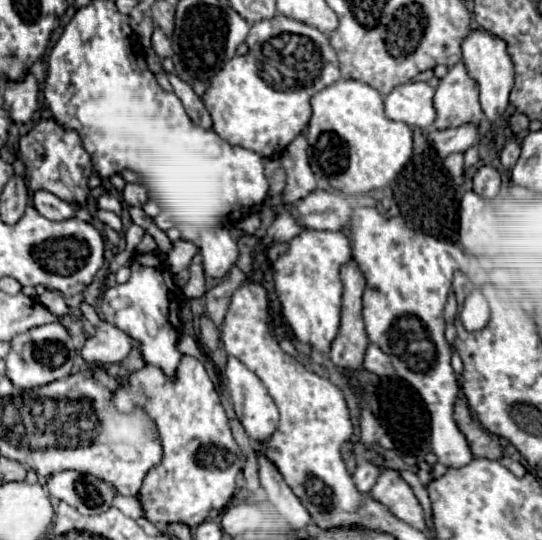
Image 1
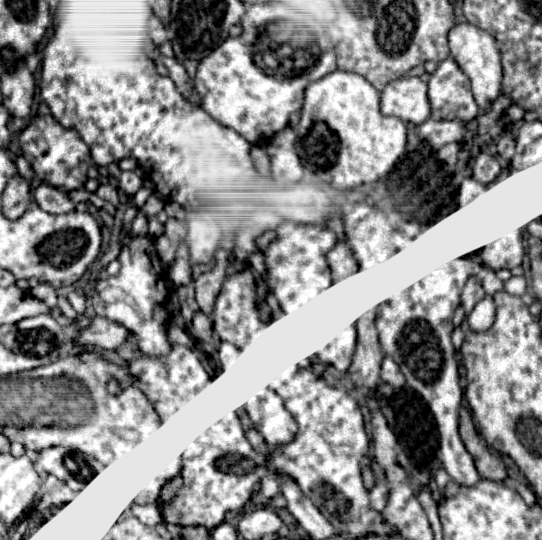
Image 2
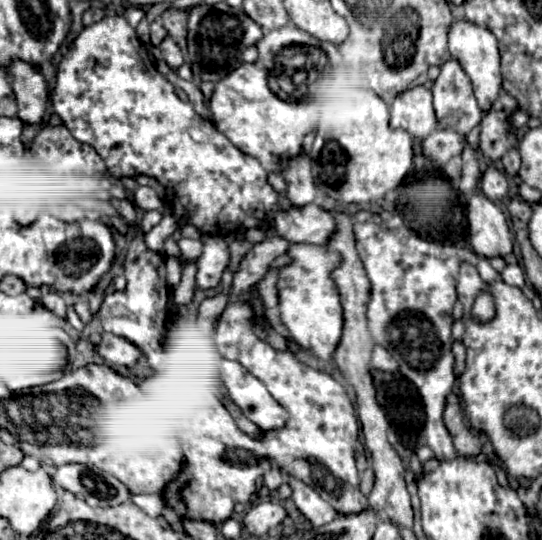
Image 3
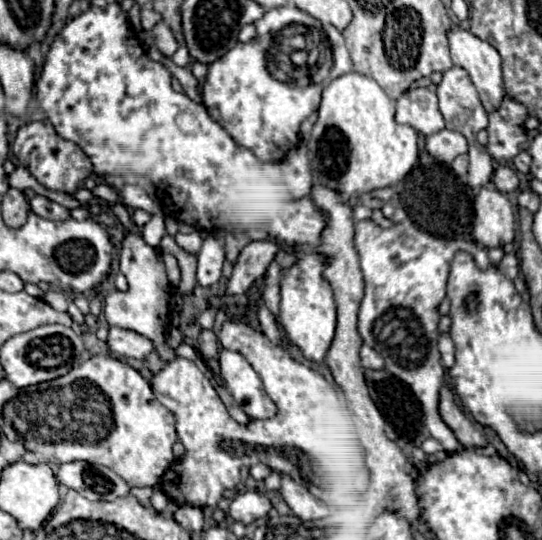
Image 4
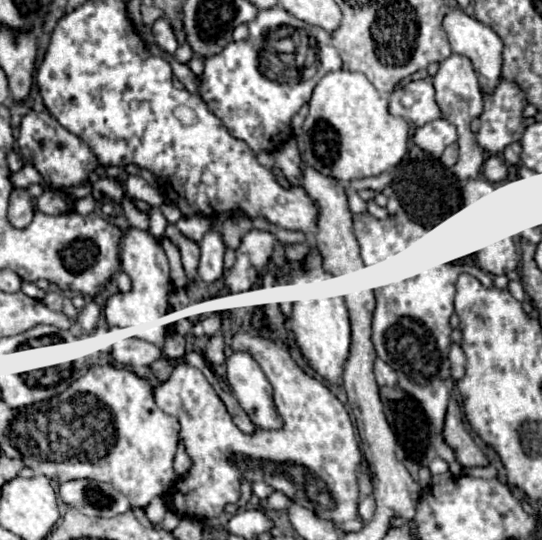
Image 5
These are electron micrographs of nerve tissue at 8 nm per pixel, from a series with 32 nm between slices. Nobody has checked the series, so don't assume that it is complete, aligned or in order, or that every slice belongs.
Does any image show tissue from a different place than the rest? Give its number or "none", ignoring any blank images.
none

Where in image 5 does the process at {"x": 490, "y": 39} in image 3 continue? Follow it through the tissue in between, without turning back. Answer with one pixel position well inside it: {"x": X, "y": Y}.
{"x": 470, "y": 37}

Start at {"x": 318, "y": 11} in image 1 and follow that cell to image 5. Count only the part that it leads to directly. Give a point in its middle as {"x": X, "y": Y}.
{"x": 304, "y": 1}

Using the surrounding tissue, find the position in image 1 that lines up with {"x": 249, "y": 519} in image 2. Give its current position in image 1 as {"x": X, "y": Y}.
{"x": 231, "y": 515}

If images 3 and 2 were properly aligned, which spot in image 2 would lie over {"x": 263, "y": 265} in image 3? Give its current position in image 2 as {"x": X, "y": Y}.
{"x": 253, "y": 241}

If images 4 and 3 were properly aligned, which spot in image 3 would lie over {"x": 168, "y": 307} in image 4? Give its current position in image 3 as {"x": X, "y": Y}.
{"x": 162, "y": 312}

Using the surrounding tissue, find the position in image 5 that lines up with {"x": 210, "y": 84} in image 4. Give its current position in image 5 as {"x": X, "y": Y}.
{"x": 208, "y": 81}

